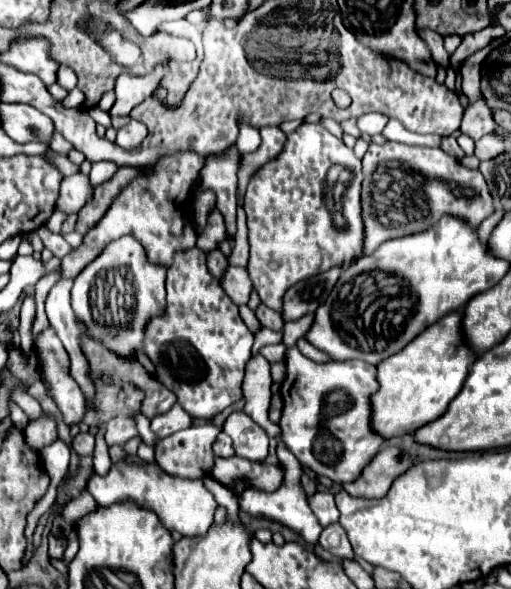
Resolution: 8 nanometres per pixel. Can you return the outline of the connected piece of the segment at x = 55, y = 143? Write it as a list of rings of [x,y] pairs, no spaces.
[[[54,134],[54,140],[52,140],[52,144],[50,144],[50,148],[54,150],[54,152],[58,152],[58,154],[62,154],[62,156],[68,156],[68,152],[74,148],[66,138],[62,138],[62,134]]]

